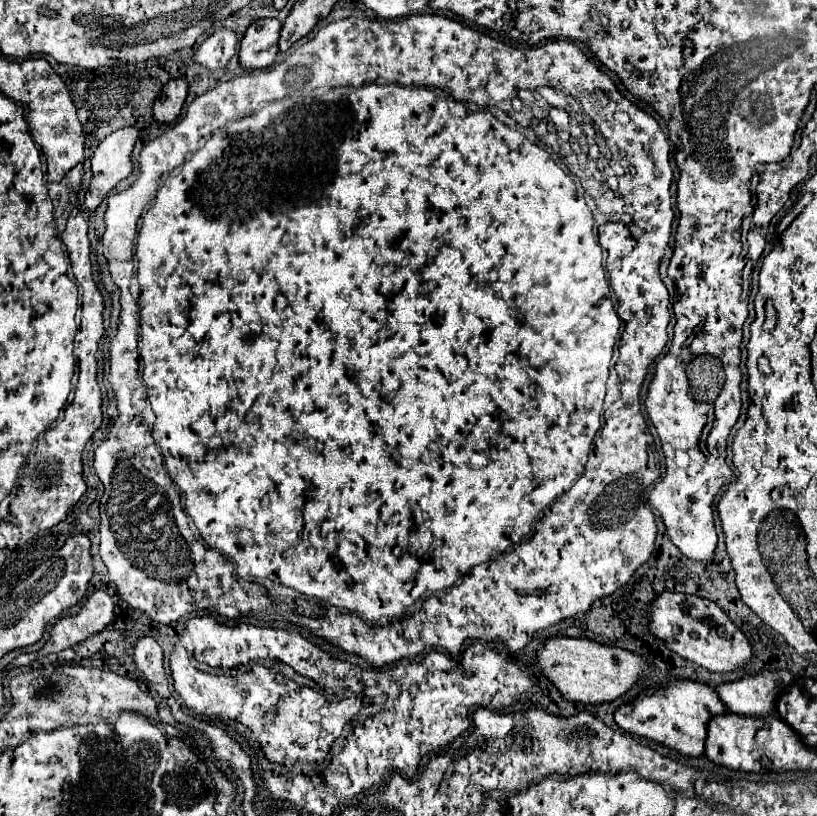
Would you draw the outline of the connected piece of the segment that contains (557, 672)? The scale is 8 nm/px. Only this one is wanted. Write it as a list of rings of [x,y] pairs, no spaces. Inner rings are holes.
[[[556,636],[546,640],[538,650],[538,664],[548,680],[562,692],[566,700],[580,704],[604,704],[626,694],[642,676],[646,676],[652,666],[644,656],[630,650],[604,646],[586,638],[564,638]]]

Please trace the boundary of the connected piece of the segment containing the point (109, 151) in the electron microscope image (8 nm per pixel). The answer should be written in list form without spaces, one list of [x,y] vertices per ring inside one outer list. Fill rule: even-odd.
[[[134,126],[120,128],[106,136],[92,156],[92,184],[86,192],[86,208],[96,210],[98,204],[132,172],[132,148],[140,132]]]

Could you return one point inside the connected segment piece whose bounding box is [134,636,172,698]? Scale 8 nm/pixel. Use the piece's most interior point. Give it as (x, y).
(148, 655)

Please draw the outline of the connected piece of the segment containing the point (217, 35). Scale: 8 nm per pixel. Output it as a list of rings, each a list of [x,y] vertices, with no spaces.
[[[220,26],[200,44],[200,48],[194,54],[194,60],[208,70],[226,68],[230,58],[236,54],[236,44],[236,32],[226,26]]]

